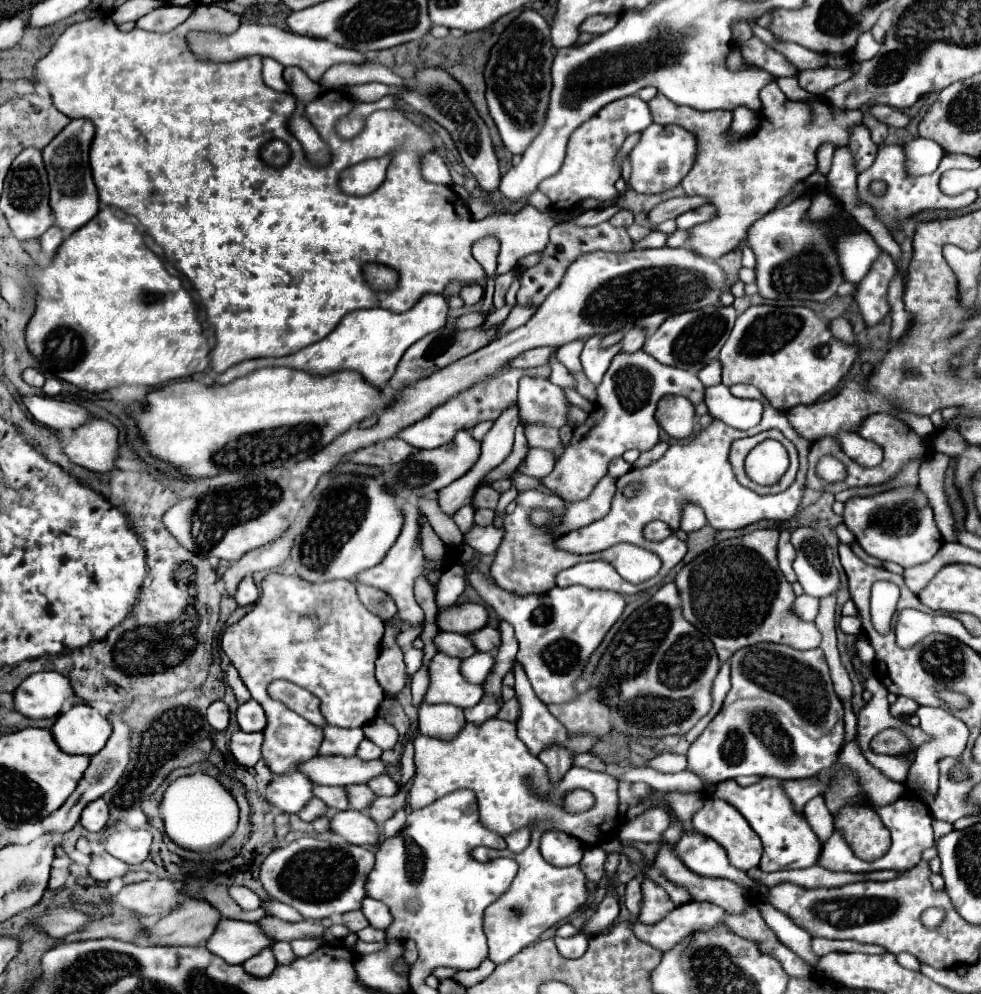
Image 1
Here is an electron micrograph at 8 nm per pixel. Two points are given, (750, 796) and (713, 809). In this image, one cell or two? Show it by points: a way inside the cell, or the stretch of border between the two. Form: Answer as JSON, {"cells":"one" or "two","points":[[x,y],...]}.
{"cells":"two","points":[[711,795],[725,800],[729,805],[734,806],[746,818],[752,830],[755,830],[756,834],[761,838],[763,854],[758,867]]}

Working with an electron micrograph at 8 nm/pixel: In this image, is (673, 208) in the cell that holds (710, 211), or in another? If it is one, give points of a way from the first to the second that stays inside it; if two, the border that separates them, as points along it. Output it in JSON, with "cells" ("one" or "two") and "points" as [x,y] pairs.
{"cells":"two","points":[[676,221],[678,219],[678,216],[681,216],[683,213],[689,212],[690,210],[706,205],[708,202]]}

